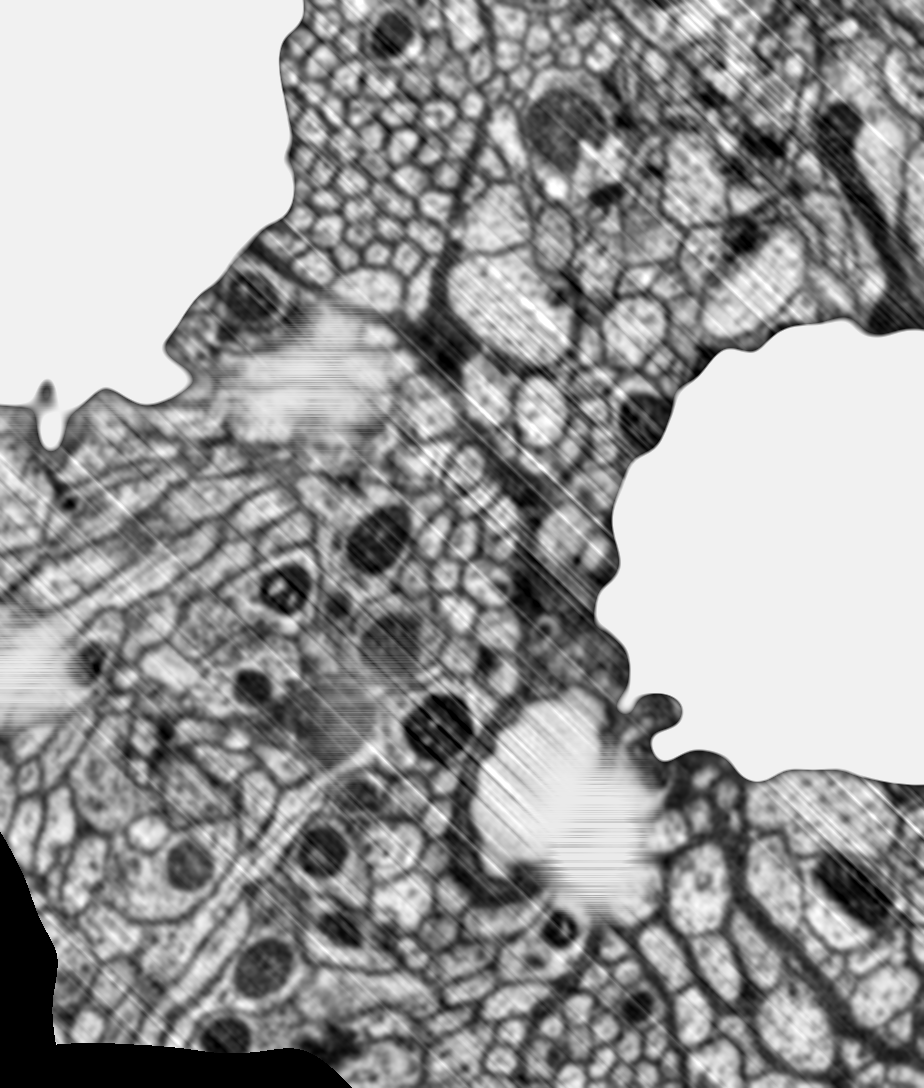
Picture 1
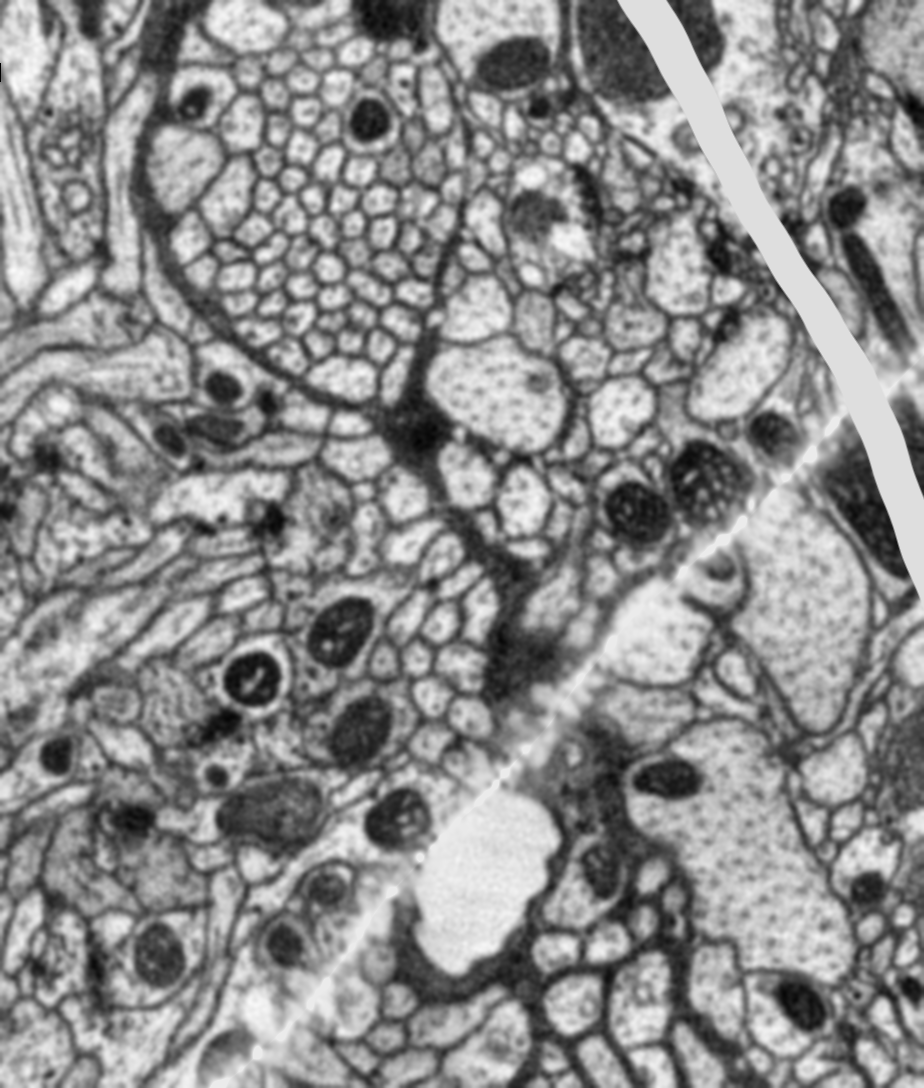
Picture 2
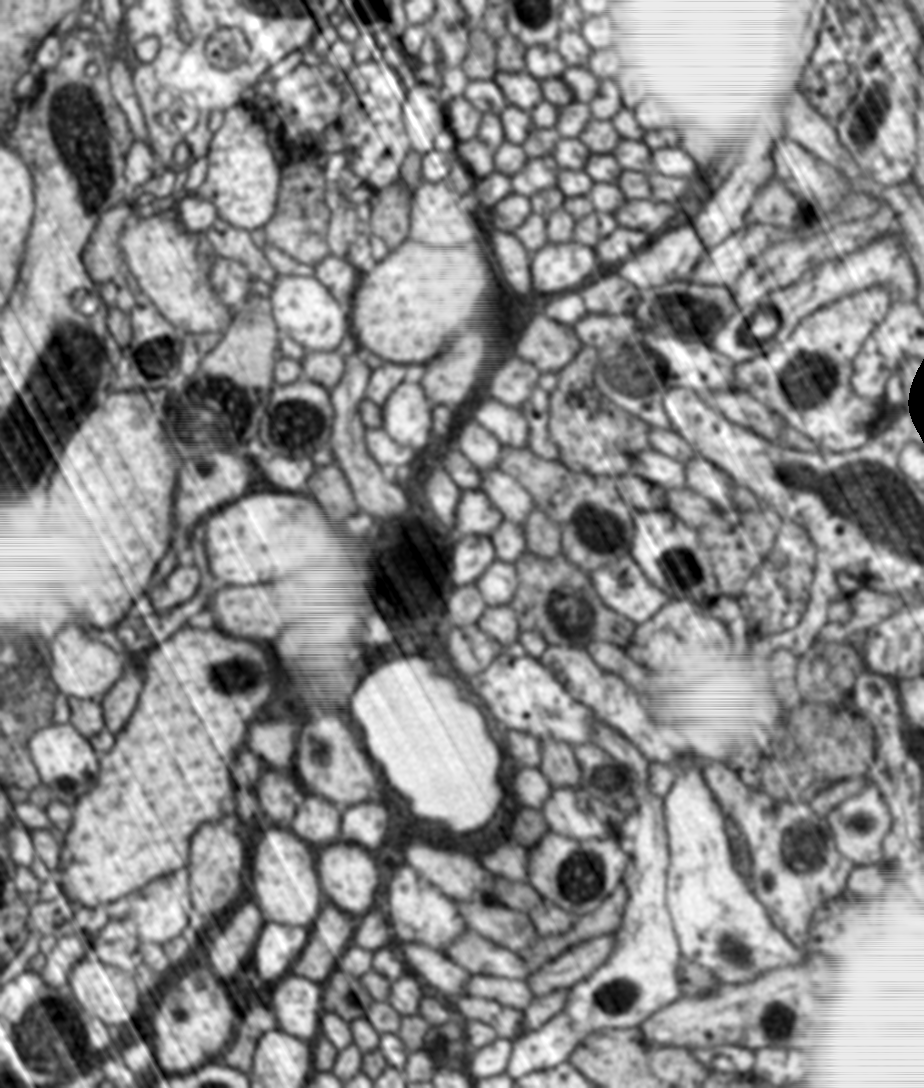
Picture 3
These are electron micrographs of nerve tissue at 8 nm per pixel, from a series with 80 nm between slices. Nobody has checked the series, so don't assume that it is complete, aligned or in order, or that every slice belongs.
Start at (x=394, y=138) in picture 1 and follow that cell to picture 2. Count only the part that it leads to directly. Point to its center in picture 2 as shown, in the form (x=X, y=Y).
(x=382, y=232)

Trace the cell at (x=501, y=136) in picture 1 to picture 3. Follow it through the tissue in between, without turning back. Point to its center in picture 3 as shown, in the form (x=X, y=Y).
(x=425, y=115)

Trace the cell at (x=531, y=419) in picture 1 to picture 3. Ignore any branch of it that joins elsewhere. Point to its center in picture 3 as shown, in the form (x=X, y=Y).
(x=408, y=415)

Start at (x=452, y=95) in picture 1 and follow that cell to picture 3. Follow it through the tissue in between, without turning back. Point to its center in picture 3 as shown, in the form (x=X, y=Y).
(x=480, y=62)

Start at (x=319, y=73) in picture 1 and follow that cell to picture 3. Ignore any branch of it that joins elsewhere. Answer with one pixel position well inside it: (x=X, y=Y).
(x=598, y=32)

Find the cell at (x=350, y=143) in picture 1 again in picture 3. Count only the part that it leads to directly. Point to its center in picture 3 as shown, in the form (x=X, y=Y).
(x=573, y=118)

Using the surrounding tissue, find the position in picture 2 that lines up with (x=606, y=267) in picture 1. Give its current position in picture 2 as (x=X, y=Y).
(x=584, y=355)

